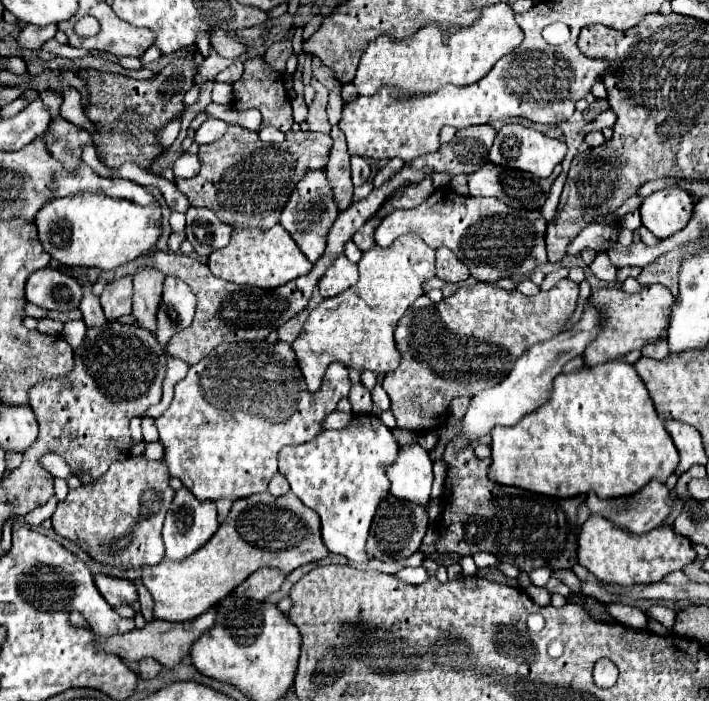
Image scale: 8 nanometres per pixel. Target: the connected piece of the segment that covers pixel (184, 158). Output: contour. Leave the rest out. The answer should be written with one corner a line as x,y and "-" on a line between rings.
183,152
173,164
175,178
193,178
193,176
197,176
199,170
201,170
199,156
197,154
189,154
189,152

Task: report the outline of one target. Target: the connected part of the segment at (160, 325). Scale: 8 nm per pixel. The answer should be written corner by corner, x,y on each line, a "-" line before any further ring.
167,276
163,282
163,300
157,310
157,340
161,346
193,322
195,296
193,290
175,276

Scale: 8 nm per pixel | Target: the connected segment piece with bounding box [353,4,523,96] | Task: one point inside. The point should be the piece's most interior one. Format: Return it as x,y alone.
432,57

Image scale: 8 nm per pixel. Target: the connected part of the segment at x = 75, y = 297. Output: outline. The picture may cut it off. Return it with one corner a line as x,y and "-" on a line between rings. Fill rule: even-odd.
41,268
29,276
25,284
27,302
41,306
45,310
73,310
81,302
81,286
71,276
57,272
53,268

